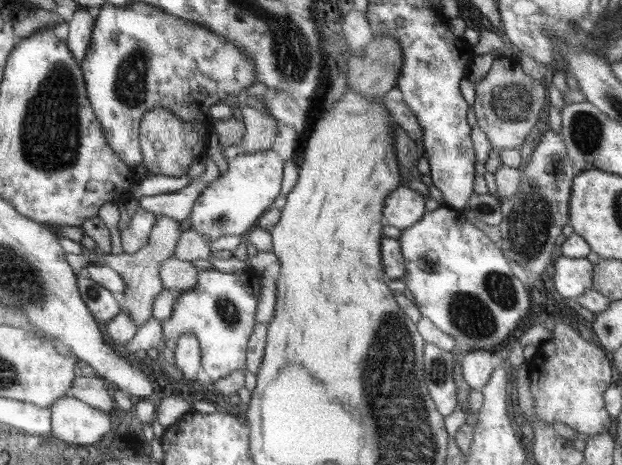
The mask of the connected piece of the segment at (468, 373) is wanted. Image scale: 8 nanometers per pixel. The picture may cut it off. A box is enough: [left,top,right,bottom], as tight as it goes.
[460,350,496,390]

